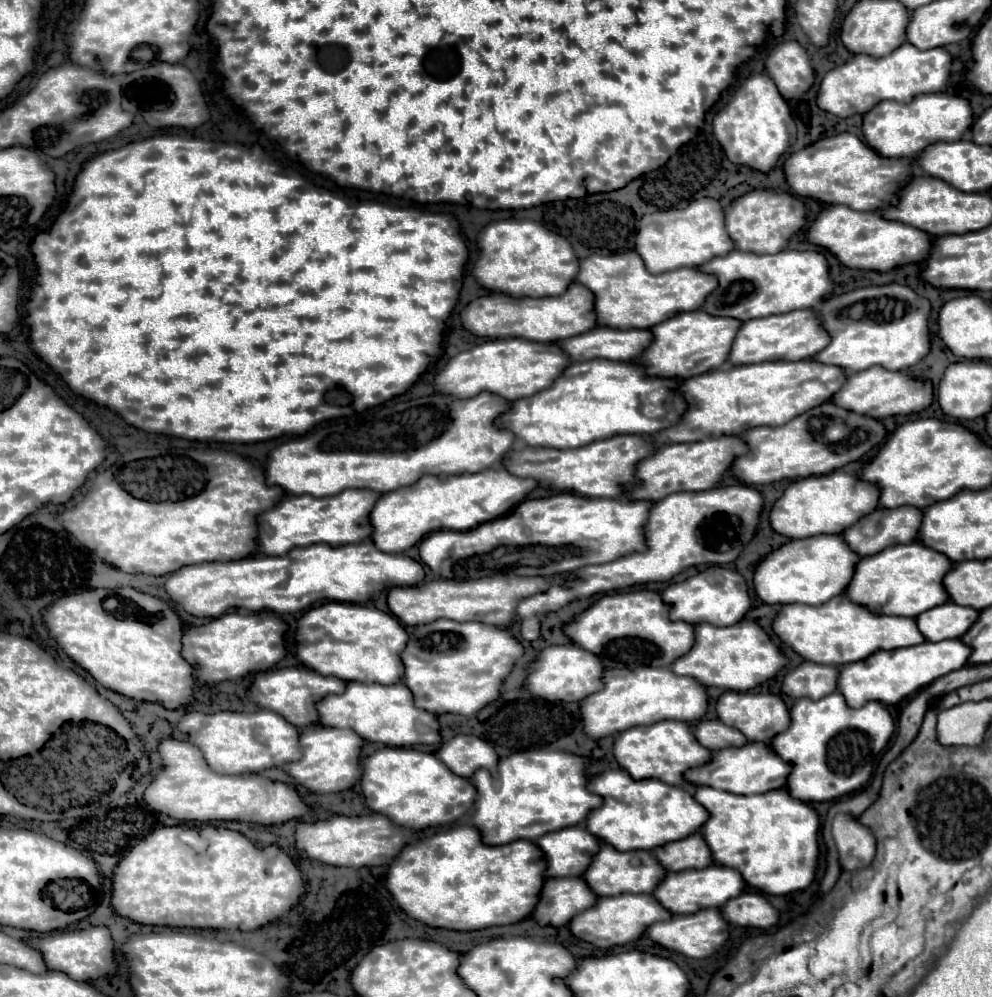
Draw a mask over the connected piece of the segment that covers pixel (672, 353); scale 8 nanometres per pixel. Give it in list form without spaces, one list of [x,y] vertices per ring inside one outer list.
[[[690,311],[684,315],[676,315],[676,319],[666,319],[650,329],[652,343],[642,351],[636,363],[644,363],[652,375],[660,375],[662,379],[688,379],[694,375],[702,375],[726,365],[732,341],[740,321],[728,317],[712,317],[704,311]]]

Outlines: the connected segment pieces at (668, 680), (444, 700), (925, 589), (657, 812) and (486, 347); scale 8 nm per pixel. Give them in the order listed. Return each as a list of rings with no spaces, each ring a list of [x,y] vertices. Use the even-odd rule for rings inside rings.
[[[636,667],[634,671],[608,669],[604,671],[602,681],[604,687],[588,695],[578,709],[580,719],[584,721],[584,733],[594,739],[620,733],[634,725],[658,723],[660,719],[696,721],[706,713],[708,707],[706,687],[702,687],[692,677],[674,675],[670,669],[654,667]]]
[[[438,619],[412,629],[410,641],[400,653],[404,663],[402,683],[412,691],[416,707],[424,707],[424,711],[434,715],[474,715],[484,705],[498,699],[502,679],[522,653],[522,645],[502,627]]]
[[[918,541],[896,545],[876,555],[862,557],[856,563],[854,575],[844,593],[852,603],[862,605],[876,615],[918,617],[920,613],[948,601],[948,595],[944,595],[944,587],[940,587],[940,579],[950,571],[950,567],[952,563],[948,557],[924,547]]]
[[[622,769],[604,771],[588,781],[588,789],[604,799],[602,807],[592,809],[586,817],[586,827],[600,841],[616,847],[616,851],[632,849],[654,849],[670,841],[684,839],[696,833],[708,813],[696,799],[682,787],[672,787],[658,779],[634,781]]]
[[[494,339],[448,359],[442,371],[434,377],[434,389],[442,395],[452,395],[458,399],[470,399],[482,391],[490,391],[506,401],[516,401],[532,397],[534,393],[550,387],[566,365],[568,357],[556,343]]]

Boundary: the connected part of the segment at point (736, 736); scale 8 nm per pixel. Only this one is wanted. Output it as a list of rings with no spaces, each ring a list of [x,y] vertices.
[[[700,721],[694,729],[696,739],[710,751],[726,749],[726,747],[742,747],[746,743],[746,737],[734,729],[724,725],[722,721]]]

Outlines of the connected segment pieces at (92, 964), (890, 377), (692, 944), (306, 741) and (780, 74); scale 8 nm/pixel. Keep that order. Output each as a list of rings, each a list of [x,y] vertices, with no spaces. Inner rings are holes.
[[[106,927],[56,931],[54,935],[48,935],[48,937],[44,935],[36,939],[28,939],[28,945],[42,953],[48,969],[66,973],[70,979],[76,979],[76,981],[90,981],[116,971],[116,963],[112,957],[112,937]]]
[[[870,367],[866,371],[848,375],[840,391],[836,391],[830,401],[848,411],[856,411],[858,415],[872,415],[874,419],[882,419],[888,415],[910,415],[926,409],[932,403],[932,385],[928,381],[922,383],[902,371]]]
[[[704,909],[704,911],[692,913],[692,915],[672,915],[672,919],[668,919],[668,921],[654,923],[646,929],[646,935],[654,943],[658,943],[666,949],[678,951],[692,959],[702,959],[702,957],[712,955],[714,951],[718,951],[724,945],[724,941],[728,939],[728,923],[722,919],[720,909]]]
[[[312,727],[300,735],[302,759],[286,763],[286,773],[300,783],[306,791],[326,795],[350,789],[360,777],[360,749],[362,739],[352,729],[332,729],[332,727]]]
[[[784,41],[770,49],[766,59],[766,75],[776,83],[784,99],[800,97],[814,83],[808,53],[798,41]]]

